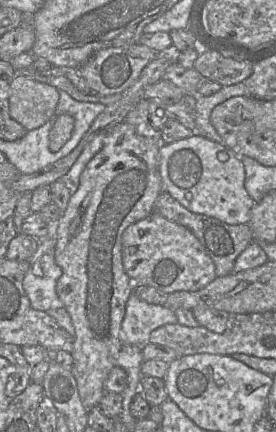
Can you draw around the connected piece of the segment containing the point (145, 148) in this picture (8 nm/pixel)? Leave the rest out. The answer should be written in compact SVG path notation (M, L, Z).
M126 121L114 125L106 133L102 149L82 172L79 187L71 195L66 210L53 225L56 239L55 261L62 269L56 291L74 327L74 336L69 343L69 351L73 357L71 370L87 413L99 405L105 392L104 382L111 369L117 365L117 358L123 346L120 328L134 282L124 269L122 236L127 227L154 212L157 198L164 190L159 172L161 145L161 142L139 135L134 126Z

